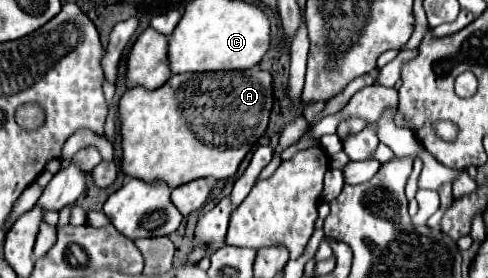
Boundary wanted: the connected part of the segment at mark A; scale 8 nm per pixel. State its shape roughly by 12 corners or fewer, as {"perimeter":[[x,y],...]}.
{"perimeter":[[264,70],[118,102],[122,172],[226,180],[268,126]]}

